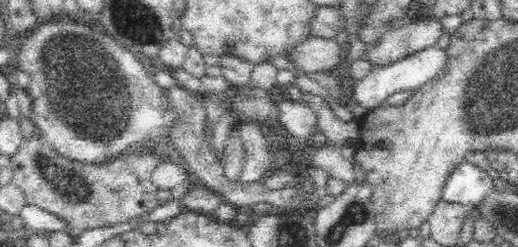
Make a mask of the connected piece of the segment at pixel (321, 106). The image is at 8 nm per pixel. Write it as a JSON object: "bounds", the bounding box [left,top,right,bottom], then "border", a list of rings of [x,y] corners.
{"bounds":[300,94,361,149],"border":[[[305,94],[300,103],[306,104],[316,113],[318,117],[316,127],[325,135],[327,146],[342,149],[347,145],[347,141],[356,140],[361,135],[360,118],[355,118],[351,122],[341,122],[337,114],[319,96]]]}

